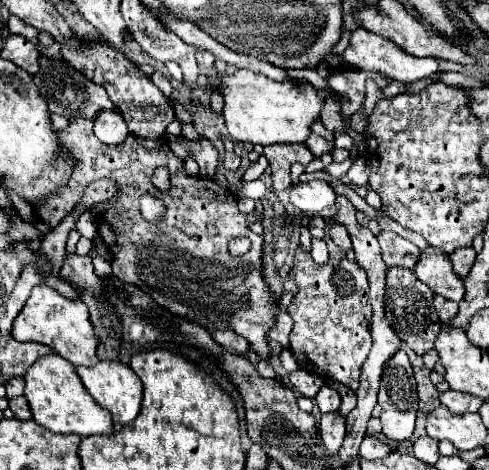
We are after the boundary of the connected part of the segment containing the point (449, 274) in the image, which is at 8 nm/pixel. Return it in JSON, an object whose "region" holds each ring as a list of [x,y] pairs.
{"region":[[[426,248],[418,258],[414,274],[434,292],[452,302],[460,302],[464,298],[464,280],[452,270],[452,262],[446,252],[440,248]]]}

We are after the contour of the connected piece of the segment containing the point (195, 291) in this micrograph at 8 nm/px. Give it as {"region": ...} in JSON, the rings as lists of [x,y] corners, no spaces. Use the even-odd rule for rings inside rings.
{"region":[[[72,118],[70,124],[58,132],[58,142],[62,144],[64,152],[68,152],[72,156],[72,160],[76,162],[76,168],[74,168],[72,176],[68,178],[64,192],[56,192],[56,196],[48,196],[48,200],[44,200],[44,204],[32,204],[34,214],[40,220],[44,220],[46,224],[50,224],[52,228],[56,228],[68,214],[72,214],[80,206],[82,194],[90,182],[94,182],[98,178],[114,180],[118,186],[118,192],[114,194],[116,202],[102,202],[102,212],[98,214],[98,220],[96,220],[98,234],[100,234],[102,242],[108,246],[108,250],[112,252],[110,264],[114,268],[114,276],[128,284],[136,284],[142,292],[148,292],[152,296],[152,300],[156,300],[156,304],[160,304],[174,316],[192,320],[194,324],[204,324],[204,328],[208,328],[210,332],[224,330],[224,328],[234,330],[238,336],[242,336],[250,342],[252,350],[258,354],[260,360],[270,362],[268,332],[276,324],[276,316],[280,312],[280,300],[274,298],[274,292],[270,290],[270,286],[266,284],[266,280],[262,276],[264,238],[250,230],[252,222],[260,222],[264,218],[262,212],[260,214],[258,212],[242,214],[238,210],[236,196],[228,188],[216,184],[210,178],[188,176],[184,172],[184,164],[172,154],[172,150],[168,148],[168,140],[164,140],[164,138],[144,140],[140,136],[128,134],[128,138],[122,144],[108,146],[94,136],[92,120]],[[158,166],[166,166],[170,170],[172,188],[170,188],[170,192],[166,192],[166,196],[160,196],[162,204],[166,206],[164,216],[158,222],[148,222],[140,212],[140,198],[144,194],[156,196],[158,190],[152,186],[150,178]],[[234,236],[246,236],[252,240],[252,248],[240,258],[234,258],[228,254],[228,242]]]}

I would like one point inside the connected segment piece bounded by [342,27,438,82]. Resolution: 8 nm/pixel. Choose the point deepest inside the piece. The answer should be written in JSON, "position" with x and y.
{"position":[369,52]}

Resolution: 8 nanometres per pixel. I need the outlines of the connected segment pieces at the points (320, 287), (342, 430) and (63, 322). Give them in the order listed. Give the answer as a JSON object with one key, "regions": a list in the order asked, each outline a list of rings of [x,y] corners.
{"regions":[[[[300,248],[290,276],[298,284],[298,294],[288,306],[288,314],[294,320],[290,350],[294,352],[300,368],[320,378],[336,380],[356,392],[362,362],[372,348],[372,306],[368,300],[366,272],[356,262],[346,260],[332,260],[318,266],[312,258],[304,258],[304,250]]],[[[338,412],[322,414],[320,424],[318,424],[318,430],[320,430],[322,444],[326,446],[326,452],[328,454],[338,452],[344,436],[346,436],[346,422],[344,422],[344,418]]],[[[46,284],[32,288],[32,296],[24,304],[22,312],[14,320],[12,336],[20,342],[38,342],[50,346],[58,356],[68,360],[74,366],[94,366],[98,364],[96,348],[98,338],[94,336],[94,328],[88,318],[88,308],[82,300],[68,300],[56,294]]]]}

